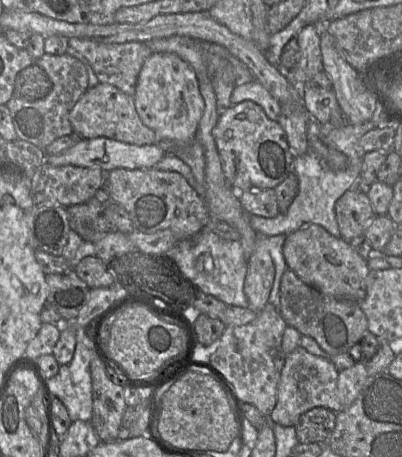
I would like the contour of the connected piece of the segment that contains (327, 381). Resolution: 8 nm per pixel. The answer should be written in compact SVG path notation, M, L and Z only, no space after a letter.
M301 345L285 355L277 387L277 401L268 417L269 421L290 427L296 425L302 414L315 407L340 412L343 408L337 389L338 374L329 359L313 355Z

